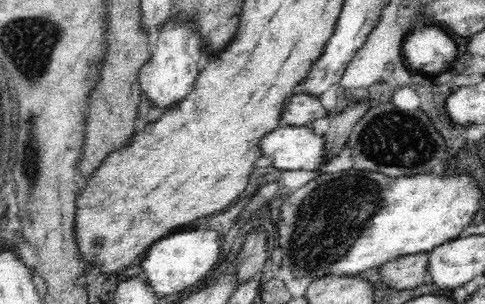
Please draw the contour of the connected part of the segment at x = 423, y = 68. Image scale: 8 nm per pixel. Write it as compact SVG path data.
M430 25L416 29L403 43L402 60L410 72L435 76L449 68L456 49L448 33Z

